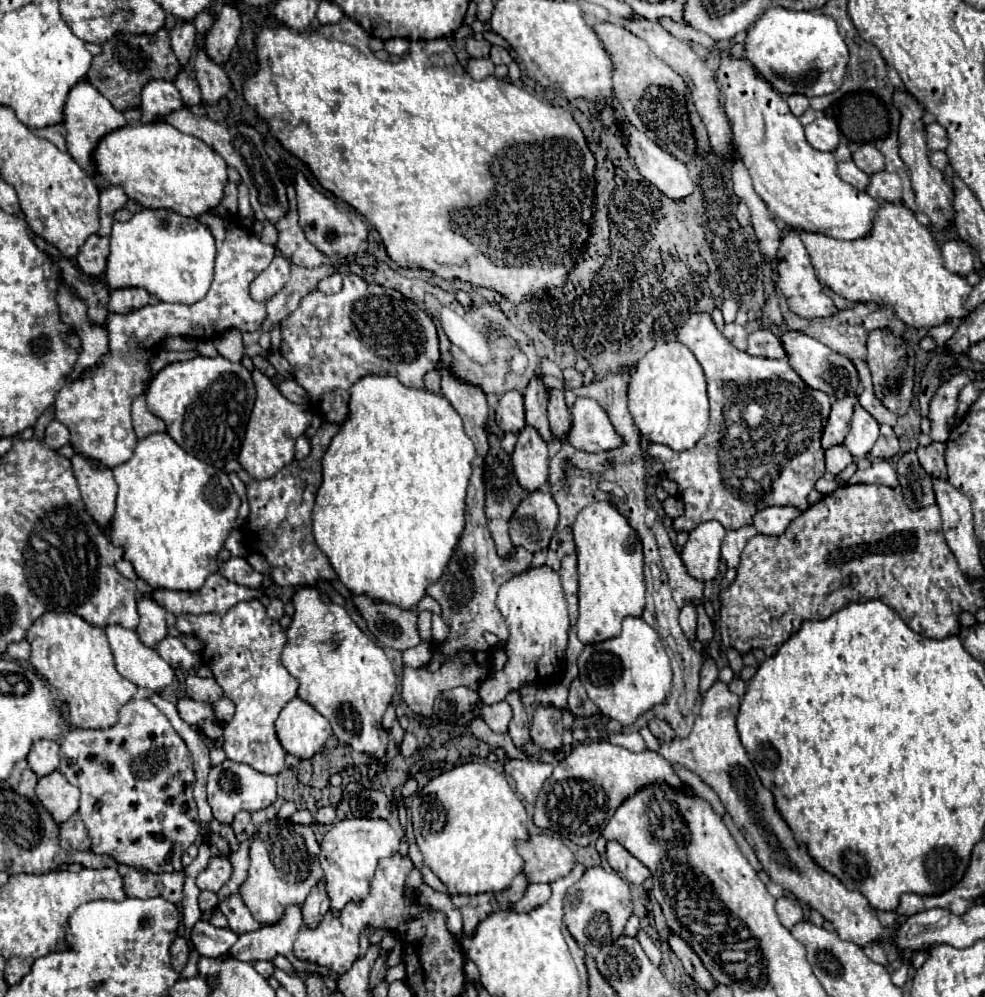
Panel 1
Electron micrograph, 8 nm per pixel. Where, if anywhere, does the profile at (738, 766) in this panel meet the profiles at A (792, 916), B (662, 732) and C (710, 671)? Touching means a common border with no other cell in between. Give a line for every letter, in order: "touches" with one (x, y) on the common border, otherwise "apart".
A: touches (796, 898)
B: touches (667, 741)
C: touches (709, 687)

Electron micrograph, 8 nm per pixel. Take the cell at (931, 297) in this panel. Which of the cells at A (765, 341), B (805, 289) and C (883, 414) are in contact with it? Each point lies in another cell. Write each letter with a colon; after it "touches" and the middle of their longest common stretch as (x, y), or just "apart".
A: apart
B: touches (809, 259)
C: apart

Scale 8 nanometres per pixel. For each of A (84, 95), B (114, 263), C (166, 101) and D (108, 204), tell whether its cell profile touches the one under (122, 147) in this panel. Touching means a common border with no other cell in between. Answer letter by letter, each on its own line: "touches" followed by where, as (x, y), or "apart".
A: touches (97, 145)
B: touches (172, 209)
C: touches (150, 122)
D: touches (120, 187)

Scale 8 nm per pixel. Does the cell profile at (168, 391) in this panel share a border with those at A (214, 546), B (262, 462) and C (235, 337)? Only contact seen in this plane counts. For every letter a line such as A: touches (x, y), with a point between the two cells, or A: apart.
A: touches (191, 454)
B: touches (249, 415)
C: touches (229, 359)

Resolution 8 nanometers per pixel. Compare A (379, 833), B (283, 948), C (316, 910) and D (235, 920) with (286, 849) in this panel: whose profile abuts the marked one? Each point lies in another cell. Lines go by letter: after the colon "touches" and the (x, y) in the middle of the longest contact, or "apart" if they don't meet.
A: touches (319, 862)
B: touches (281, 917)
C: touches (311, 891)
D: touches (248, 909)

